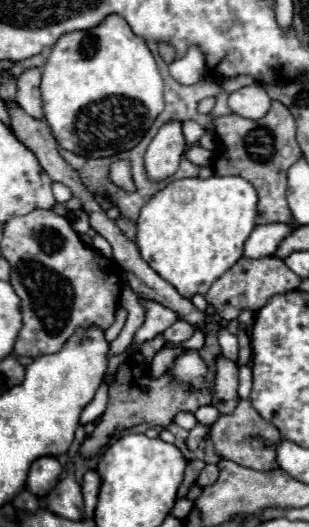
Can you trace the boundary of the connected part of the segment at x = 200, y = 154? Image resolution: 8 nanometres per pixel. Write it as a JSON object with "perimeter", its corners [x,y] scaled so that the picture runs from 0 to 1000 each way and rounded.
{"perimeter":[[[634,273],[628,281],[615,281],[615,285],[602,288],[602,300],[608,300],[615,307],[641,311],[641,315],[686,315],[693,292],[686,292],[680,285],[667,285],[667,281],[654,281],[654,277]]]}

